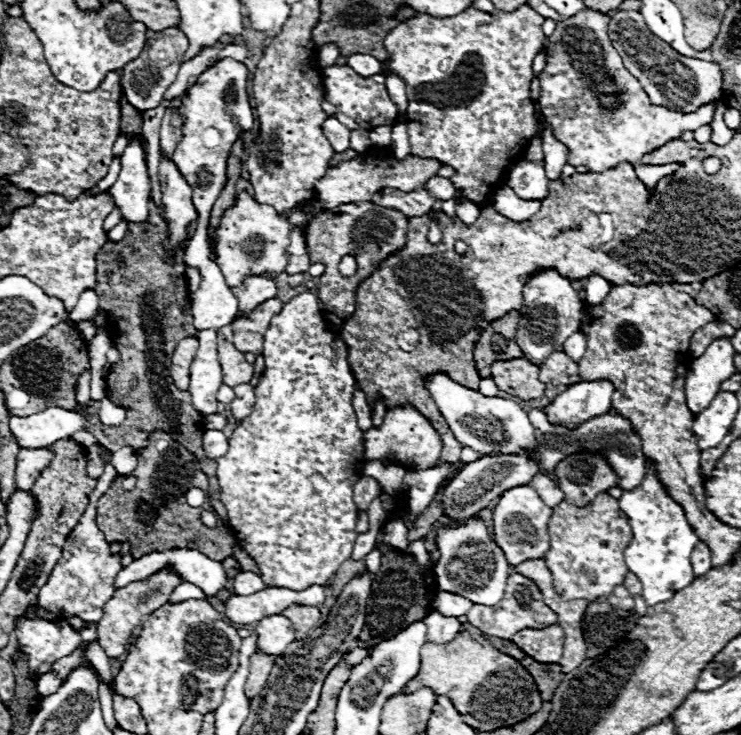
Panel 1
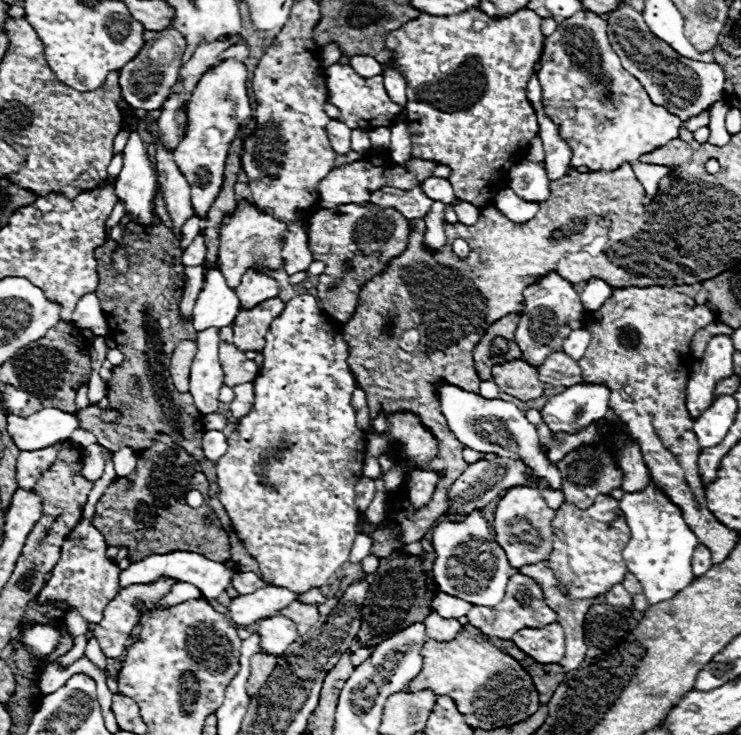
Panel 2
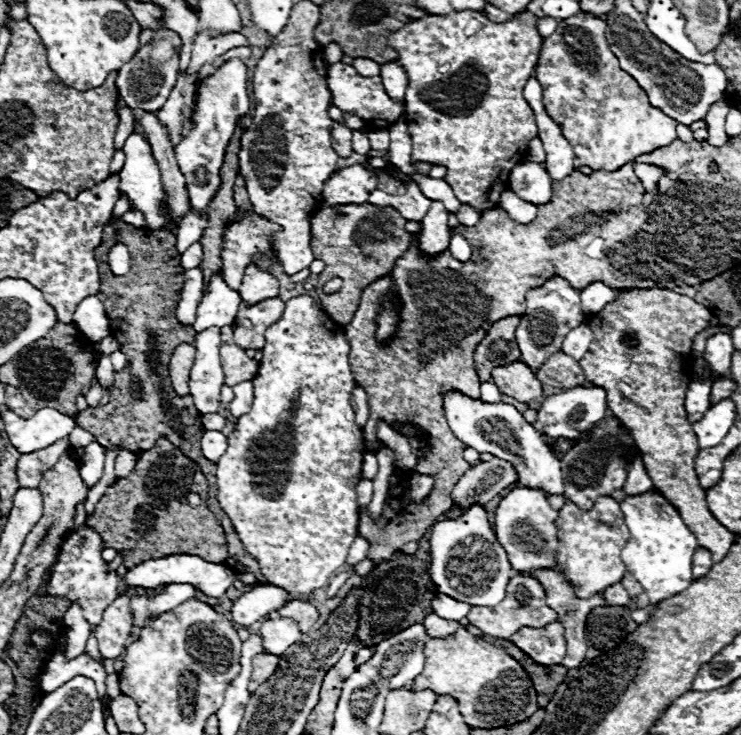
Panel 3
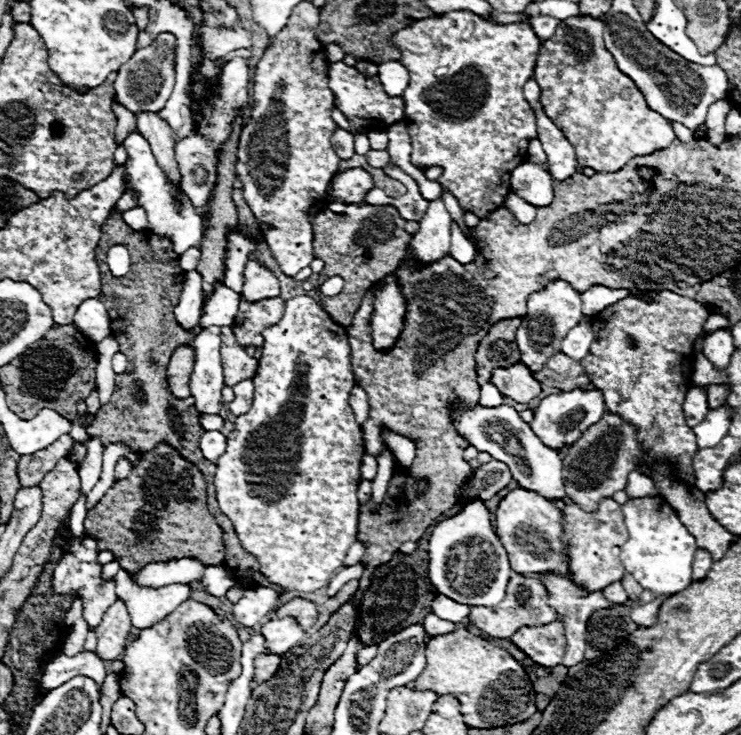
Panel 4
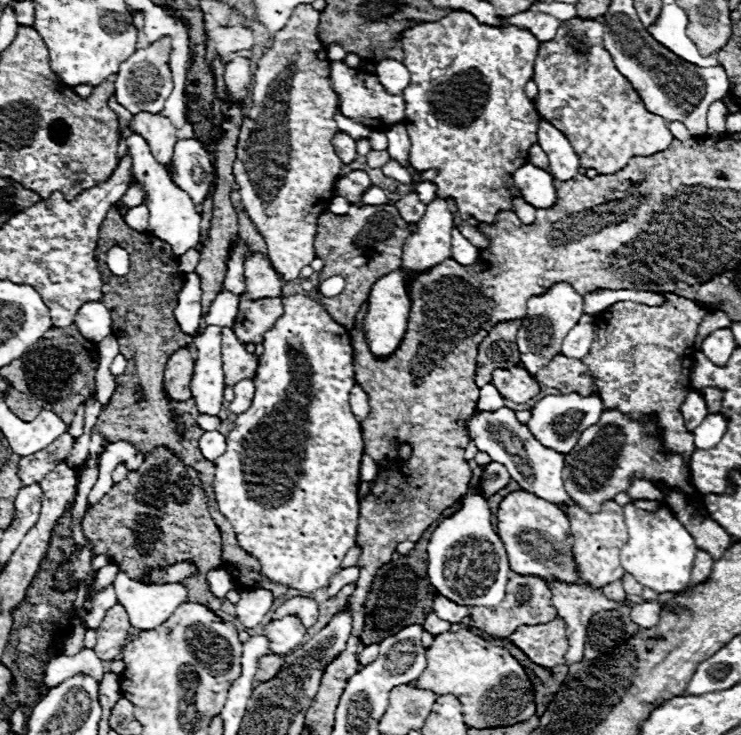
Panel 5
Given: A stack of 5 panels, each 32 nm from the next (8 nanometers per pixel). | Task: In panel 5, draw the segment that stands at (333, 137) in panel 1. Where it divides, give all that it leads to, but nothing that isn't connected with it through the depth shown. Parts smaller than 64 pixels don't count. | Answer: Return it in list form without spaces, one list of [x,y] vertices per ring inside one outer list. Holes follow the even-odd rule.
[[[342,130],[336,132],[332,144],[334,144],[334,150],[338,152],[338,158],[342,162],[352,162],[354,160],[354,156],[356,156],[356,142],[346,132],[342,132]]]

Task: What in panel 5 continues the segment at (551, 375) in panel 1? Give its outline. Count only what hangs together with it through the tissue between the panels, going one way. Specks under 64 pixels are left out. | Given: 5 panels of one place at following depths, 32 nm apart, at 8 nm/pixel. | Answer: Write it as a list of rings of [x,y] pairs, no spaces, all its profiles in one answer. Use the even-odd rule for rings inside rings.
[[[564,354],[554,356],[534,378],[548,388],[558,388],[562,394],[582,392],[586,396],[586,392],[596,392],[588,368],[580,360],[570,360]]]

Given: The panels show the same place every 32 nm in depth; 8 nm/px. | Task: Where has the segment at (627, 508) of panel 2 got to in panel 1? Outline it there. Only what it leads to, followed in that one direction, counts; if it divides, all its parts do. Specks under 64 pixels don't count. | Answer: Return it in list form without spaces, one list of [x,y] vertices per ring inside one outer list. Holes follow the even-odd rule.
[[[646,460],[646,476],[642,484],[634,490],[622,490],[618,502],[622,512],[630,516],[634,534],[624,552],[624,560],[630,572],[634,572],[642,582],[642,596],[648,608],[670,600],[676,592],[690,586],[690,582],[696,578],[692,572],[690,554],[694,550],[694,544],[698,542],[698,536],[686,520],[684,508],[666,492],[664,484],[656,476],[656,466],[650,460]]]

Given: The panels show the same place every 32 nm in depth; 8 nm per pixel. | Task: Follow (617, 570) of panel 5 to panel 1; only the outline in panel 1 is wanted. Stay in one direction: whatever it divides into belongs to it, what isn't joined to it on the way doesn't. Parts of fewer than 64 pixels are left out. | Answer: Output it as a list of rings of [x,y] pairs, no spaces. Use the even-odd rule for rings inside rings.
[[[602,492],[588,506],[574,506],[560,502],[552,508],[550,518],[550,550],[544,556],[548,570],[552,572],[554,590],[564,600],[584,598],[598,602],[610,596],[610,592],[624,582],[628,566],[624,562],[624,550],[632,540],[632,526],[628,516],[620,510],[618,500]]]

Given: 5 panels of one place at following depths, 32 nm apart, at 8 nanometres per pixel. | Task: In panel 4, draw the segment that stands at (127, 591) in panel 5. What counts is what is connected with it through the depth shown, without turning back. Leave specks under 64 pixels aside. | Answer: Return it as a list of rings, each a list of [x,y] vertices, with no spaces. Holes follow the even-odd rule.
[[[120,568],[116,572],[116,592],[118,598],[126,600],[130,616],[136,628],[150,628],[162,616],[170,614],[178,604],[190,598],[188,584],[168,584],[162,588],[142,588],[130,582],[128,572]]]

